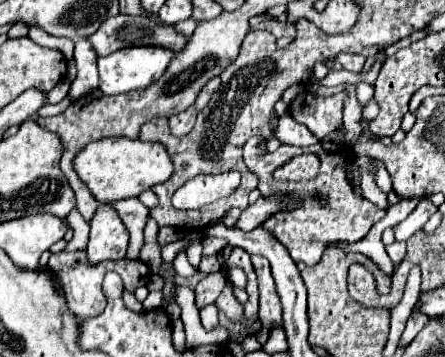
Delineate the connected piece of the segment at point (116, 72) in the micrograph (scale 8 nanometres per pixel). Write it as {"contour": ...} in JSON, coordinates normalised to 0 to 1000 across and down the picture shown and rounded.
{"contour":[[[290,132],[281,143],[258,143],[249,154],[222,160],[222,249],[231,255],[231,266],[263,266],[303,249],[326,249],[362,216],[362,204],[393,154],[398,148],[380,148],[380,137],[366,132]]]}

